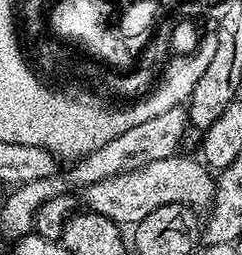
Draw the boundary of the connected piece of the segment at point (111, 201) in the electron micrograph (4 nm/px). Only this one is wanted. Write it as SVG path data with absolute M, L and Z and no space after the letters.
M173 155L157 161L145 161L139 167L129 167L122 173L102 179L98 183L83 186L84 201L89 210L106 215L121 227L135 227L150 211L164 207L166 203L182 203L197 211L204 211L212 204L216 182L203 160Z

